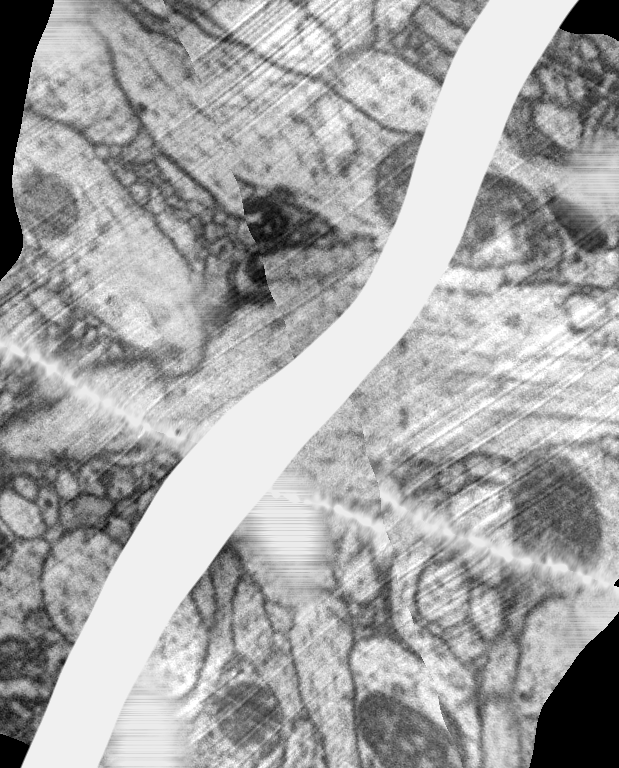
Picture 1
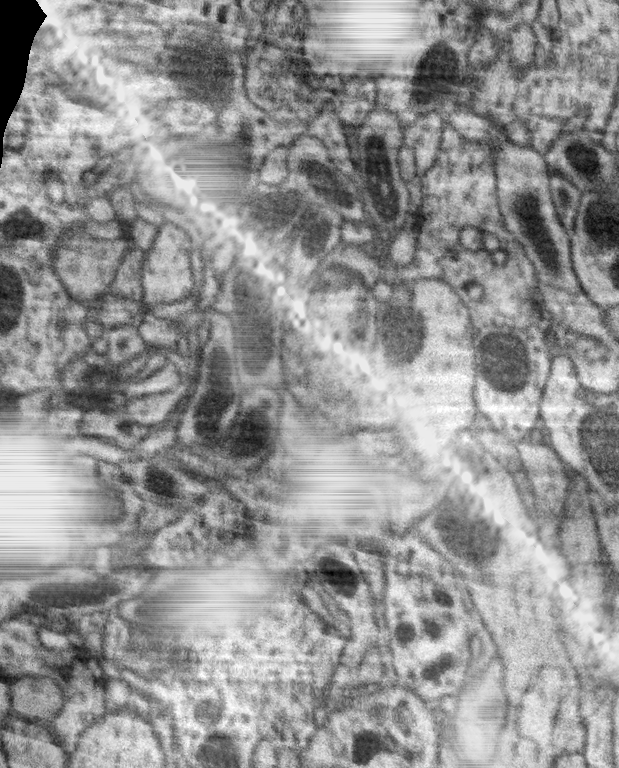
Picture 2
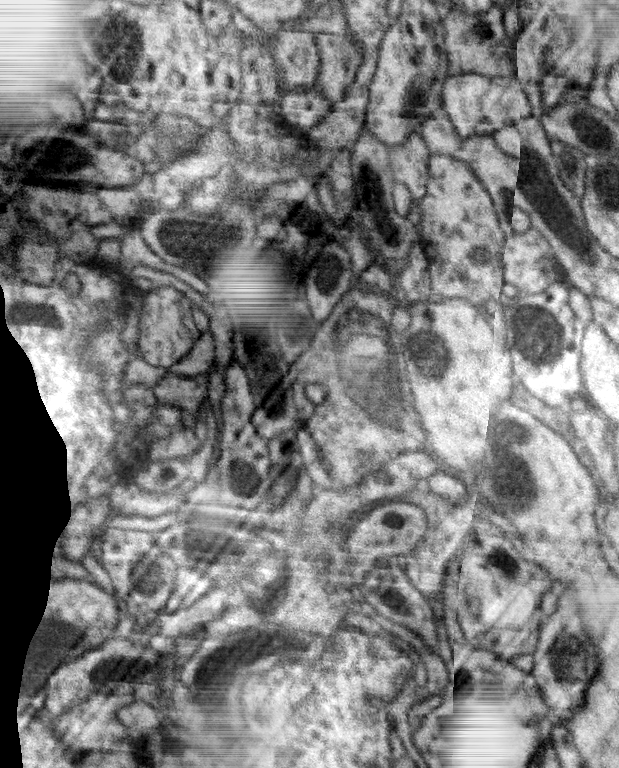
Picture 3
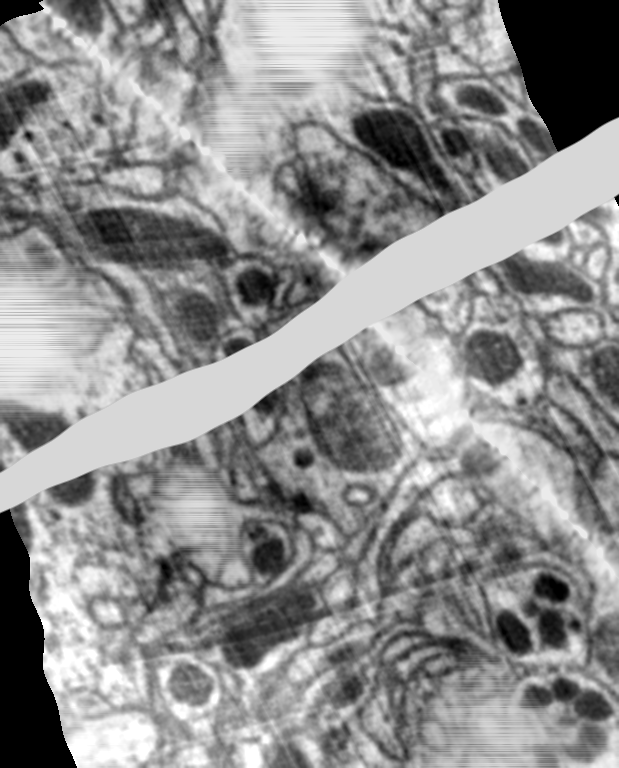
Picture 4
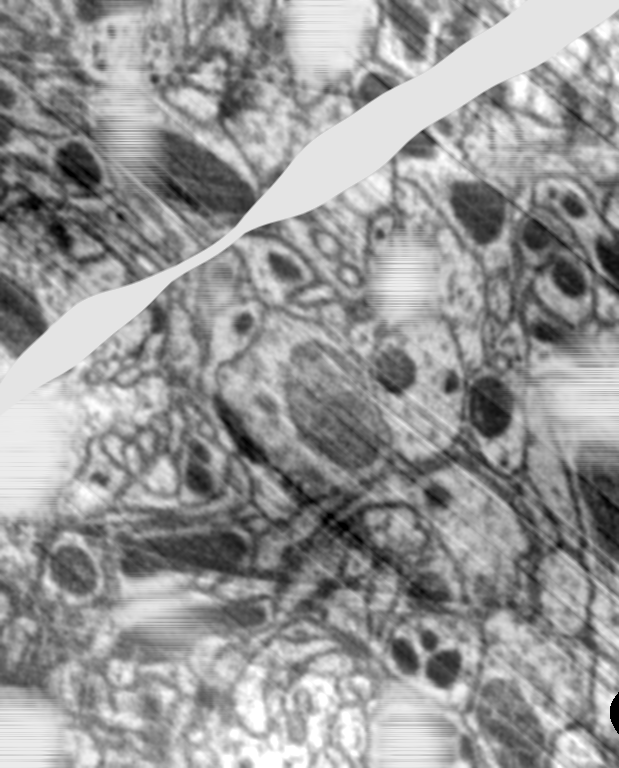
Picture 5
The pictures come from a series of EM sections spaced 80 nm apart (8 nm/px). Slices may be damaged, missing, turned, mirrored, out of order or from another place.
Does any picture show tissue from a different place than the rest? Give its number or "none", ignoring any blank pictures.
1

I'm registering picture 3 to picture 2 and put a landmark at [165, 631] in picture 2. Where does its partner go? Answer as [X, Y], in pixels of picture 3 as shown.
[233, 685]

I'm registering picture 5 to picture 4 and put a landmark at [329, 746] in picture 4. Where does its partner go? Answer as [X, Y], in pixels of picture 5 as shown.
[195, 699]

